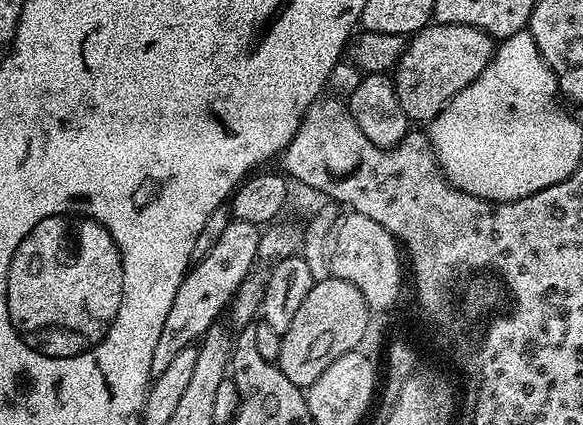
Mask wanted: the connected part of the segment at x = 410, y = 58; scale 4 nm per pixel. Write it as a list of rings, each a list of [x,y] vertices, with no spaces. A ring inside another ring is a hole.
[[[435,22],[410,37],[393,70],[396,94],[403,113],[410,120],[430,122],[467,84],[478,78],[493,58],[495,42],[485,30],[471,25],[443,25]]]

